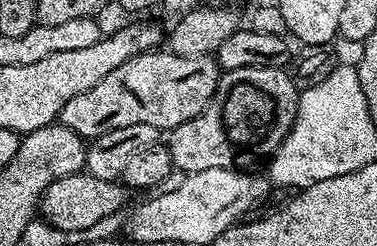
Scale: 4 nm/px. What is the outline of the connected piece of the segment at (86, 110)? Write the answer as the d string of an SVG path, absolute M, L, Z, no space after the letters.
M169 49L144 51L141 55L131 57L131 61L123 61L119 69L107 73L103 81L91 85L87 93L79 93L79 97L71 97L67 105L63 105L59 122L64 127L70 127L75 134L80 135L86 141L98 139L103 133L111 129L123 129L127 125L155 125L158 132L168 133L174 127L183 125L183 121L191 121L211 101L211 97L217 91L217 83L223 72L217 66L217 60L212 54L203 56L179 56L174 55Z

